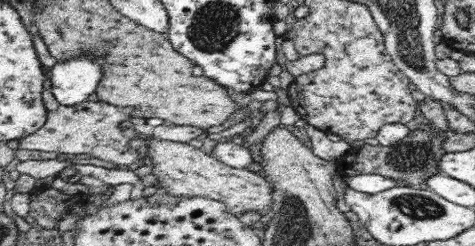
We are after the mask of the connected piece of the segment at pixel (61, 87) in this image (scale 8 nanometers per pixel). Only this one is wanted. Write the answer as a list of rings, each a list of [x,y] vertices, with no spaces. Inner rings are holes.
[[[89,56],[59,60],[49,76],[51,92],[59,105],[78,106],[97,92],[103,76],[103,68]]]

